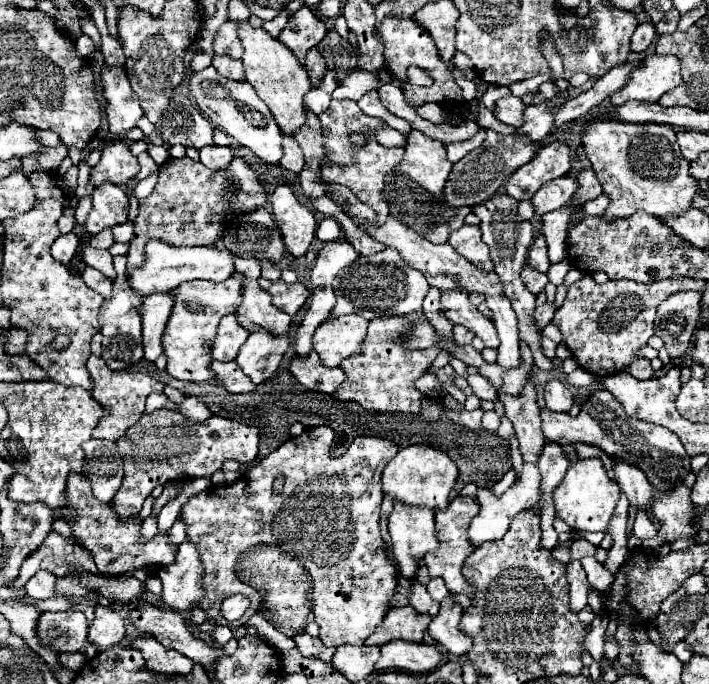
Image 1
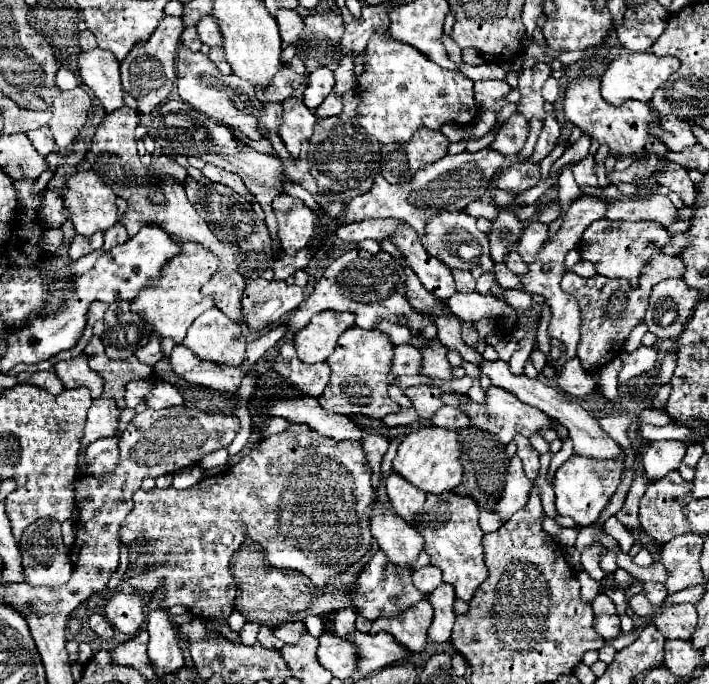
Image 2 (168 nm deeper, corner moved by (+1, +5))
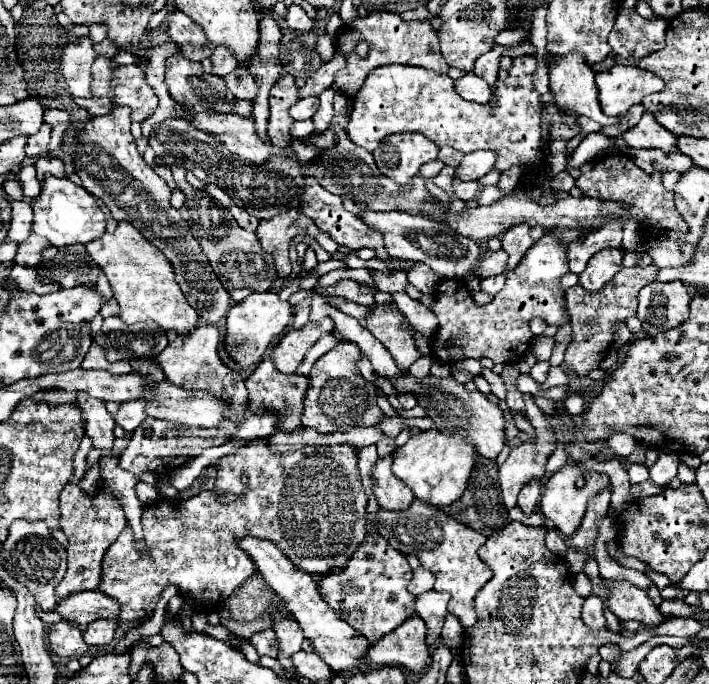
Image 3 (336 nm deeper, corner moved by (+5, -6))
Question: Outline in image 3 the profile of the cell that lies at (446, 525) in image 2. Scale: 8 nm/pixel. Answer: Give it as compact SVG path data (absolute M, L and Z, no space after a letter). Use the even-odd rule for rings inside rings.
M415 499L413 507L409 507L409 511L403 511L401 515L397 515L397 511L391 513L383 509L381 521L385 521L383 537L389 541L389 545L401 553L415 555L421 561L421 565L437 577L435 591L449 591L449 613L459 617L463 627L471 627L471 623L477 621L473 597L493 575L477 557L477 549L485 543L485 535L455 521L451 515L421 499Z

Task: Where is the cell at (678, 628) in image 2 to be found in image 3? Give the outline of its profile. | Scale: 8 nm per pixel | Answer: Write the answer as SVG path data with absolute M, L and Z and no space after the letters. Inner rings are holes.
M607 581L607 585L613 587L613 593L609 597L609 609L621 621L639 621L641 627L655 629L671 619L659 611L659 607L647 597L643 589L637 589L625 581Z

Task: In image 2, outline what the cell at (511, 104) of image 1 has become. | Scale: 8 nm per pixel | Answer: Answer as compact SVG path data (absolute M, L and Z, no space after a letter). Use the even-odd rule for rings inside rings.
M479 80L475 82L475 100L481 110L497 110L505 104L503 96L511 88L503 80Z

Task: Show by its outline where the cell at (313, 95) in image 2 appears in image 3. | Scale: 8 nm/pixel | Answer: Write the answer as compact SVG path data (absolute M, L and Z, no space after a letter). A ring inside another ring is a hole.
M309 95L309 97L299 99L293 105L291 115L293 115L293 119L311 119L317 109L319 109L319 97L317 95Z

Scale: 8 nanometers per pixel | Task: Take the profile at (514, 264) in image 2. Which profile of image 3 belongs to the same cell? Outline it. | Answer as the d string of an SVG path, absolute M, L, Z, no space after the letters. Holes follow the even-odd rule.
M499 249L497 253L485 253L473 275L491 277L491 275L501 275L505 271L507 271L507 255L503 249Z

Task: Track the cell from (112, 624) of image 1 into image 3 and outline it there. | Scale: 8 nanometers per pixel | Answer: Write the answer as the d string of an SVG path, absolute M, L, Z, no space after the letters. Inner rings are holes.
M97 621L97 623L91 623L85 631L85 643L87 645L107 645L111 643L113 639L113 633L115 633L115 627L113 623L105 623L105 621Z

